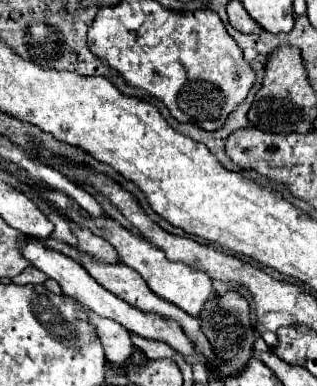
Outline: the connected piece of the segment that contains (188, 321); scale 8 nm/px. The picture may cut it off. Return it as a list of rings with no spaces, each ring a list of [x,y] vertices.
[[[46,239],[44,245],[46,245],[48,249],[54,249],[54,251],[58,251],[58,253],[62,253],[62,255],[68,255],[68,257],[74,259],[76,263],[80,263],[80,265],[82,265],[82,267],[84,267],[84,269],[86,269],[86,271],[88,271],[88,273],[90,273],[90,275],[92,275],[104,289],[108,289],[108,291],[114,293],[116,297],[124,299],[126,303],[130,303],[130,305],[134,305],[134,307],[138,307],[138,309],[142,309],[142,311],[154,311],[154,313],[158,313],[158,315],[162,315],[162,317],[166,317],[166,319],[174,319],[174,321],[178,321],[178,323],[186,329],[186,335],[190,337],[190,341],[202,349],[202,353],[204,353],[206,359],[210,359],[210,355],[214,355],[214,351],[212,351],[208,339],[204,337],[204,333],[202,333],[202,329],[200,329],[200,321],[198,321],[196,317],[186,315],[184,311],[180,311],[180,309],[174,307],[172,303],[160,299],[158,295],[154,295],[154,293],[148,289],[146,281],[144,281],[136,271],[132,271],[130,267],[126,267],[124,263],[114,263],[114,265],[112,265],[112,263],[94,261],[90,255],[86,255],[86,253],[78,251],[76,247],[70,247],[70,245],[62,243],[62,241],[56,241],[56,239]]]

